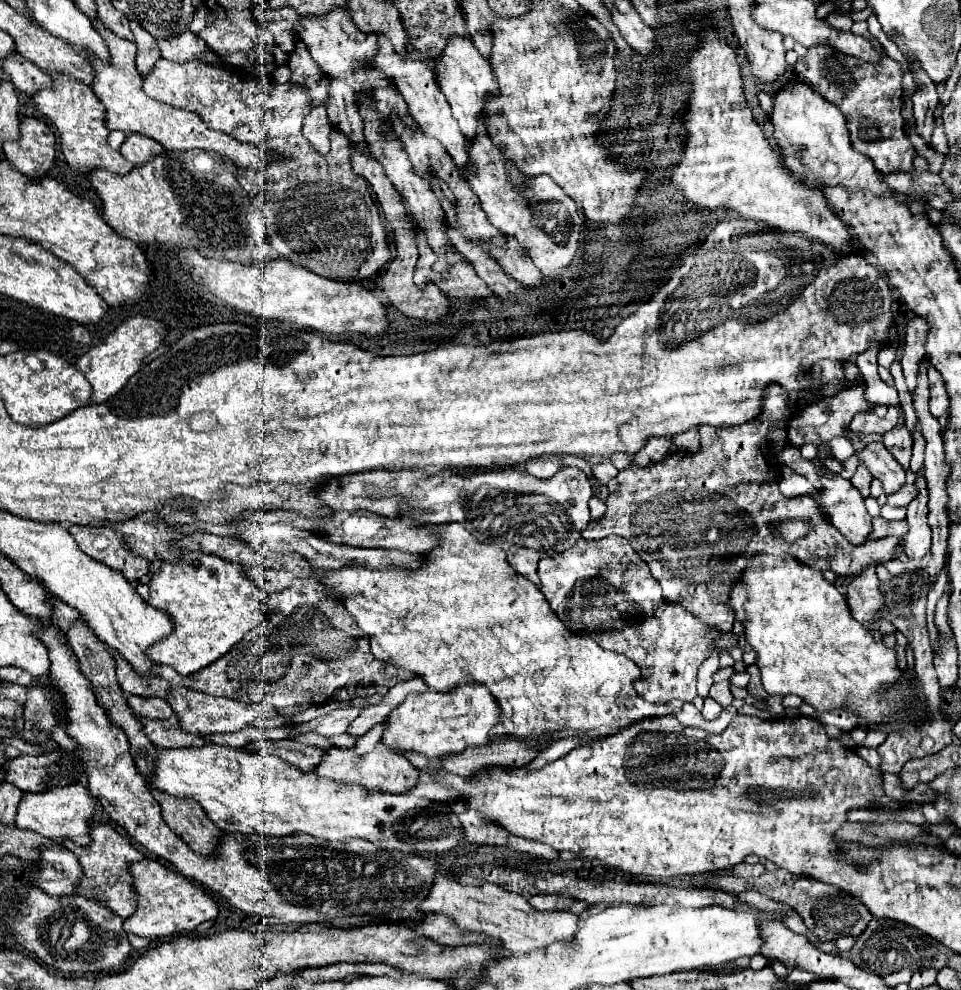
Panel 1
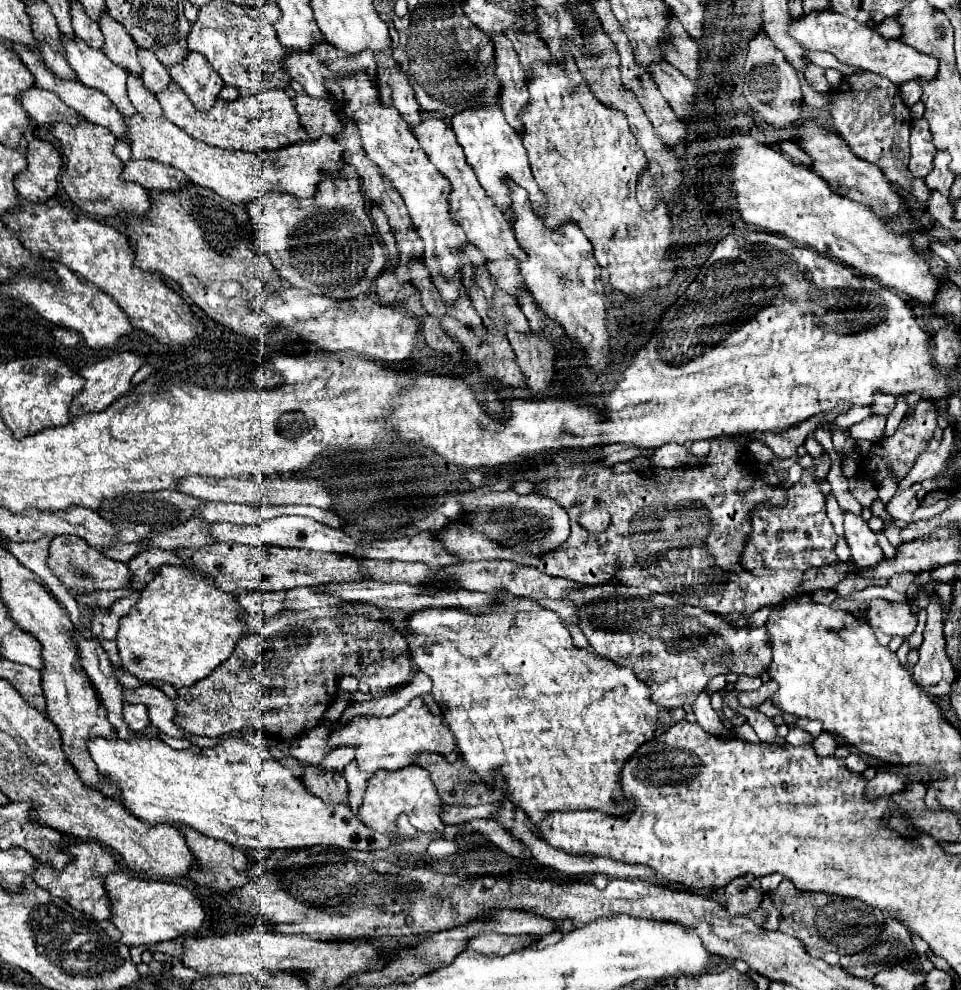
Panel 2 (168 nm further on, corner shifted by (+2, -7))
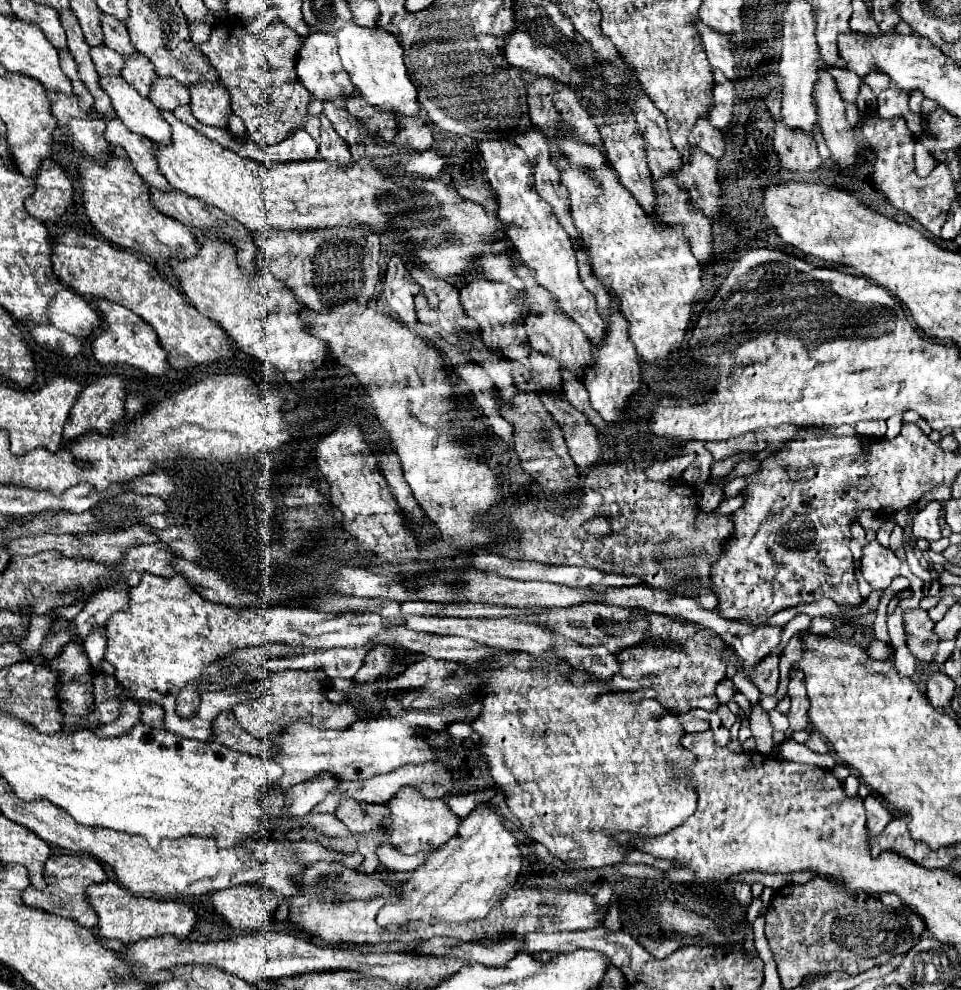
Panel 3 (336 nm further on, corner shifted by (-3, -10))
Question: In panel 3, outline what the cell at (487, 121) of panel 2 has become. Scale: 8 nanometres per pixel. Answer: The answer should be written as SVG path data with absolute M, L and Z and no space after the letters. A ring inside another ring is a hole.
M507 138L479 142L477 150L485 162L485 176L499 204L497 218L505 224L505 234L517 248L521 260L535 270L537 282L557 296L561 308L581 326L587 338L601 338L603 318L595 310L593 294L581 284L573 242L553 214L553 208L537 194L533 164L529 162L527 154L521 150L521 146Z

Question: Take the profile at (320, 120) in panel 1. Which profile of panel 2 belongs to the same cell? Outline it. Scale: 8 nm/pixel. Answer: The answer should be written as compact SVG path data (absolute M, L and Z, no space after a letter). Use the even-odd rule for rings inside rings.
M128 75L128 97L136 107L136 115L128 119L128 137L132 147L132 159L152 159L164 165L172 165L188 175L188 179L200 187L216 191L220 197L232 203L248 203L262 199L268 193L288 193L296 197L312 197L318 191L318 185L328 175L338 175L344 169L344 149L328 135L318 141L304 141L296 147L296 159L274 163L262 161L254 153L244 151L226 151L220 147L206 145L204 141L192 139L186 131L180 131L172 121L164 119L162 107L136 75Z

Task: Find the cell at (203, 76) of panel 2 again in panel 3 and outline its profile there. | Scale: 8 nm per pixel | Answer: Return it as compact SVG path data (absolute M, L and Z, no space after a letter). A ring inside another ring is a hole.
M197 82L189 86L191 90L191 110L201 124L227 126L229 112L229 92L217 82Z

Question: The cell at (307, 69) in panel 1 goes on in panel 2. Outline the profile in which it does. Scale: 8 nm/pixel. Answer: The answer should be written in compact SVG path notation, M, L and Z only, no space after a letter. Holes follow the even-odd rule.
M308 95L296 97L296 111L310 139L320 139L320 135L336 135L342 123L334 111L332 101L314 101Z

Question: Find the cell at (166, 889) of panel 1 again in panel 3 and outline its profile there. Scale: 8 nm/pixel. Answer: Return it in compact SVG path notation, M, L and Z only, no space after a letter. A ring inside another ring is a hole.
M107 880L101 884L91 884L87 888L87 896L99 916L101 934L105 938L117 938L123 944L135 944L143 938L165 936L165 934L173 934L173 936L185 940L197 924L197 914L193 912L191 906L177 902L177 900L157 900L157 898L133 896L119 882Z

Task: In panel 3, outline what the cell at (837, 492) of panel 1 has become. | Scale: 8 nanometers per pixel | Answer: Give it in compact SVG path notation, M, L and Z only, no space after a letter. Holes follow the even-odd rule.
M871 540L863 546L861 572L873 590L887 590L891 580L899 576L899 558L893 550L881 546L877 540Z

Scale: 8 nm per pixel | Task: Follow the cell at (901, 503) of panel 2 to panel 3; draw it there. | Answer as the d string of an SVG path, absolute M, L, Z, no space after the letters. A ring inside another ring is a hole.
M929 500L913 518L913 534L927 540L939 540L941 538L939 524L937 524L939 510L941 510L941 502Z

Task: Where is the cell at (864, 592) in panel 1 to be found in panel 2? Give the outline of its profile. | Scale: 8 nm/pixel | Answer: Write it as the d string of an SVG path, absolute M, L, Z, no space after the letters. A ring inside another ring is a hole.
M884 599L872 601L872 609L866 615L868 625L874 631L882 631L890 637L898 635L902 639L908 639L916 629L916 615L906 603L892 603Z

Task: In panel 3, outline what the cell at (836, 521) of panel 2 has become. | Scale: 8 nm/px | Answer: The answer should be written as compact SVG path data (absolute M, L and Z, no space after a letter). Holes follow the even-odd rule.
M859 522L851 524L851 552L855 560L861 560L861 546L865 546L865 530L861 528Z

